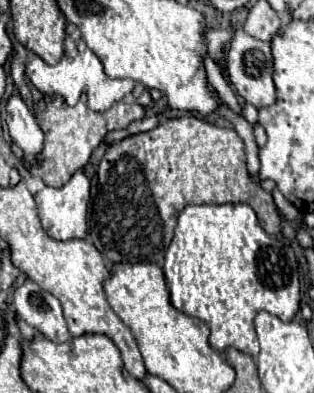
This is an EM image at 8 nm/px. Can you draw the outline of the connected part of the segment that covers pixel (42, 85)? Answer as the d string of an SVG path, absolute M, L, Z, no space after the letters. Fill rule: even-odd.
M68 23L65 33L64 57L56 65L48 65L40 57L34 57L32 61L26 63L26 75L38 91L42 91L46 95L60 95L66 99L68 105L76 105L80 93L88 93L88 107L92 111L100 111L100 113L110 109L114 103L122 101L126 95L132 93L134 81L132 79L110 79L104 73L100 59L86 47L86 43L80 35L80 29L76 25Z

